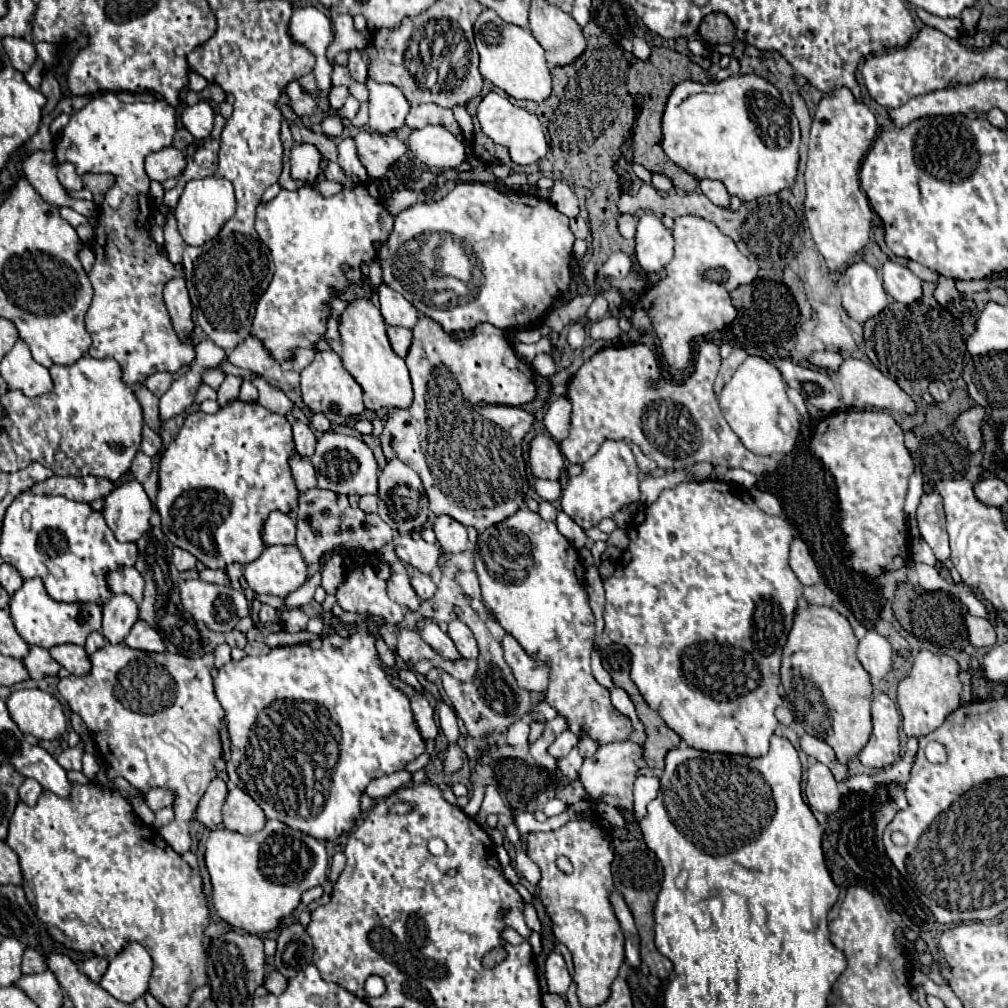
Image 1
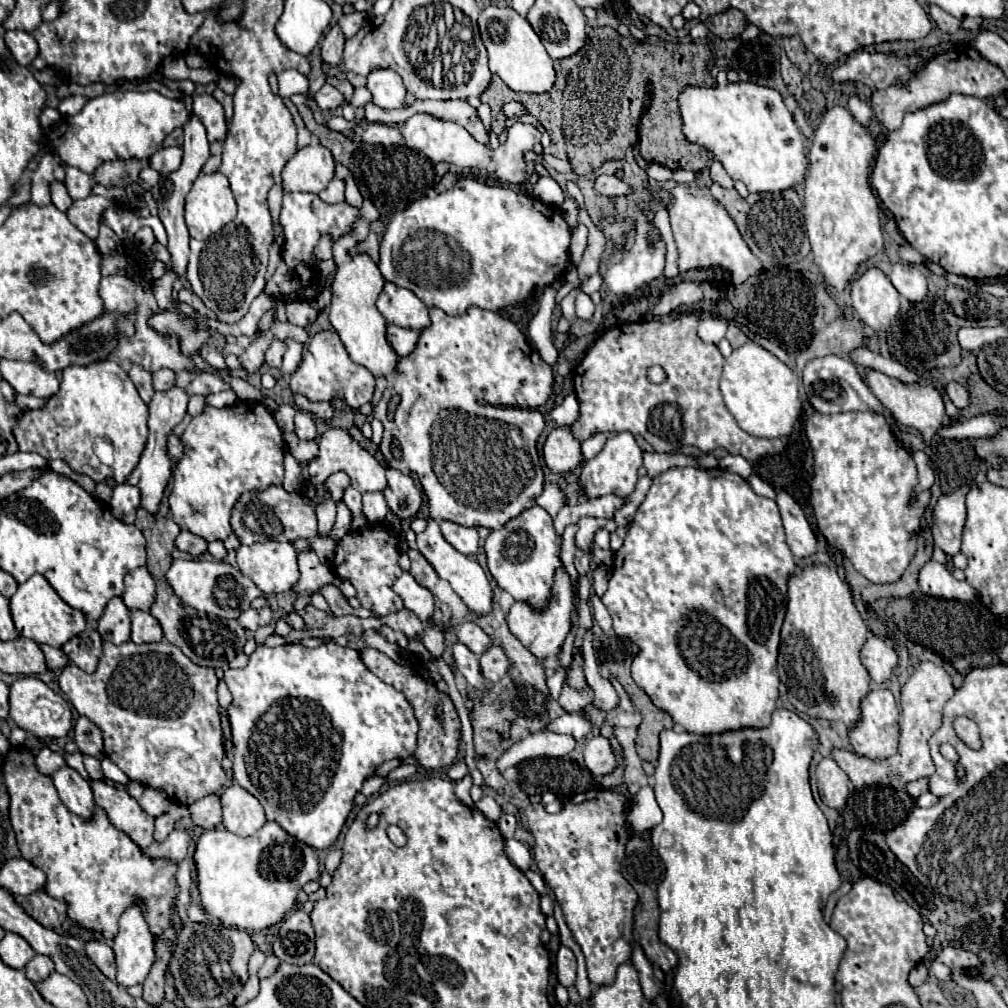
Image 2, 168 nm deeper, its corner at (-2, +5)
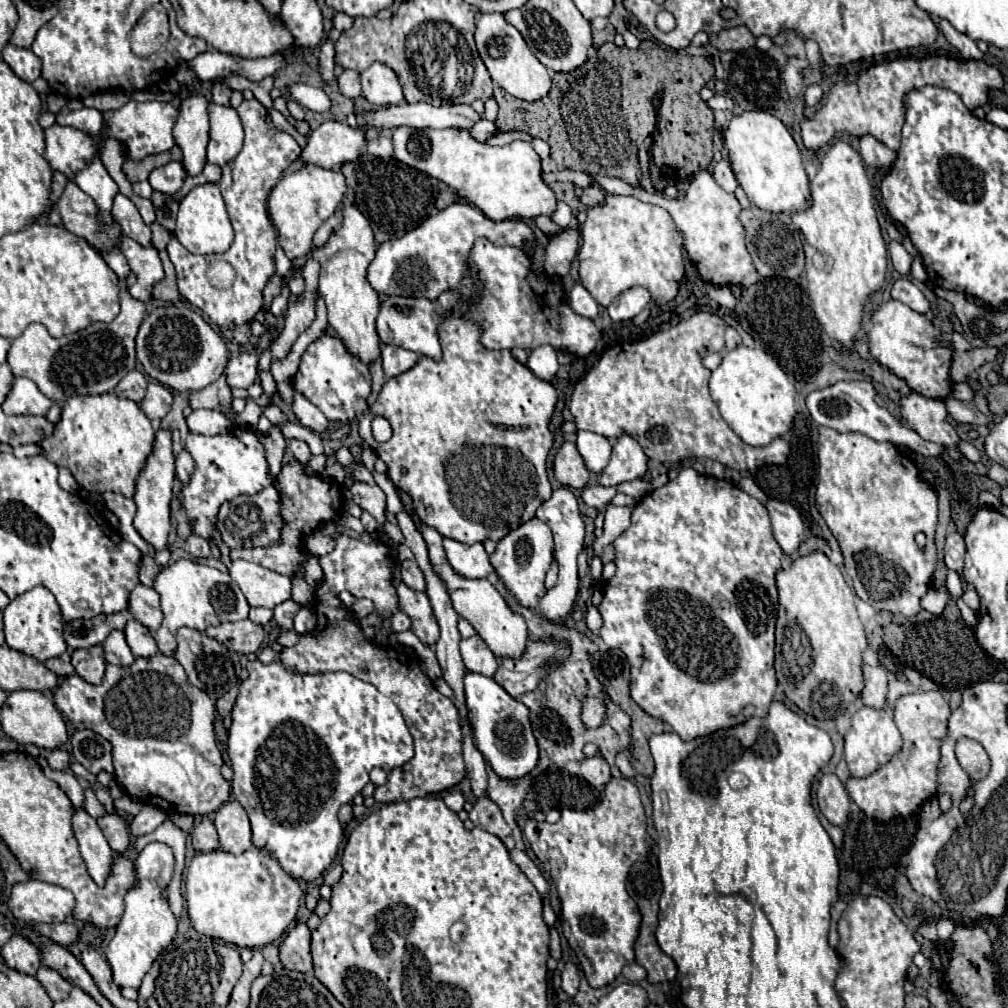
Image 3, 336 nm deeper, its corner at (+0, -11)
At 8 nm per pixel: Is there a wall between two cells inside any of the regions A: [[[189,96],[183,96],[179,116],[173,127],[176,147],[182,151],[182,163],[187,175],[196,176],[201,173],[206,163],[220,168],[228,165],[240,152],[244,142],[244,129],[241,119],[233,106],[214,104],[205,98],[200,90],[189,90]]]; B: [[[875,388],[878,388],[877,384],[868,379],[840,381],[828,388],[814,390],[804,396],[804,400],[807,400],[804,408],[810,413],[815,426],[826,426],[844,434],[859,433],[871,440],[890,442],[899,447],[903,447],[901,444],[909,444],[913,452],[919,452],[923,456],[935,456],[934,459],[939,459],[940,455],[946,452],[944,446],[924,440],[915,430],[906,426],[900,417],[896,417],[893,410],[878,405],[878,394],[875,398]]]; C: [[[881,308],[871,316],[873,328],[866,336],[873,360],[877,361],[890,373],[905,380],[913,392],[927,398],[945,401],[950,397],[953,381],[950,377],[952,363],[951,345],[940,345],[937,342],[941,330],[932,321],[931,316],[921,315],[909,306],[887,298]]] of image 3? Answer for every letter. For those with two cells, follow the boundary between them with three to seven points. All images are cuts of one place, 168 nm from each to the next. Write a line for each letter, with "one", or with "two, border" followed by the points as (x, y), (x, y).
A: two, border (210, 103), (207, 107), (209, 138), (205, 149), (206, 162)
B: one
C: one

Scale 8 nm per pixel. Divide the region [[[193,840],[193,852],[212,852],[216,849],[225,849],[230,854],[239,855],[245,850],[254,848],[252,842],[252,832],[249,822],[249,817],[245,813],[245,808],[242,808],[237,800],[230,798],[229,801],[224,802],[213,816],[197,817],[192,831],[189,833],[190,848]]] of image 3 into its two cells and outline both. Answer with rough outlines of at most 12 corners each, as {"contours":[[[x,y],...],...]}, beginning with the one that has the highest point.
{"contours":[[[230,798],[211,816],[219,845],[254,848],[249,817]],[[211,816],[197,817],[189,833],[193,852],[220,849]]]}

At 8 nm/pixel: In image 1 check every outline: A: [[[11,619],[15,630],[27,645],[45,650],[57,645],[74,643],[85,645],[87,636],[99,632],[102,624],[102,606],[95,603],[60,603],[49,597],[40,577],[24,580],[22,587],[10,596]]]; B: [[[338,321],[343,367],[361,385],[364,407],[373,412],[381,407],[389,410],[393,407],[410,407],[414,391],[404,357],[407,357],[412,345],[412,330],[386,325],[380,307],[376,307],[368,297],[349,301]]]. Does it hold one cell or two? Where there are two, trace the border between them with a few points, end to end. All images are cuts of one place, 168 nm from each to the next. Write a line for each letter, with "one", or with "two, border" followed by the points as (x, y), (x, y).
A: one
B: two, border (387, 325), (385, 332), (390, 342), (390, 347), (403, 358)

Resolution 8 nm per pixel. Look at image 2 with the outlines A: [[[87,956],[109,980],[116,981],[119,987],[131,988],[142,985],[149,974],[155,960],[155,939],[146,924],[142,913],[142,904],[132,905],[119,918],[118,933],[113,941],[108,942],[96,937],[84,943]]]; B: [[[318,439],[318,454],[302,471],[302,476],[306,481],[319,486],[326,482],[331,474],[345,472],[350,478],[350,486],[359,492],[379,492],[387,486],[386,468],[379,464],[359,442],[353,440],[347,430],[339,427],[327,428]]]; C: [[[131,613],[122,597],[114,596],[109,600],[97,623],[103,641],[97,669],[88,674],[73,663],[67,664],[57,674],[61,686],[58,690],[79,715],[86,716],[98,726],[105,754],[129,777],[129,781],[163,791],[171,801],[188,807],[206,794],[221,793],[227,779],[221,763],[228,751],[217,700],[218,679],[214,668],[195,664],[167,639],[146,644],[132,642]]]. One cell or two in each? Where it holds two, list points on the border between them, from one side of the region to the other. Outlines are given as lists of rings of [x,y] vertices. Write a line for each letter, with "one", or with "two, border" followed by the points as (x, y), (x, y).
A: two, border (111, 942), (110, 948), (115, 962), (116, 980)
B: one
C: two, border (130, 639), (117, 644), (108, 640), (103, 642)

